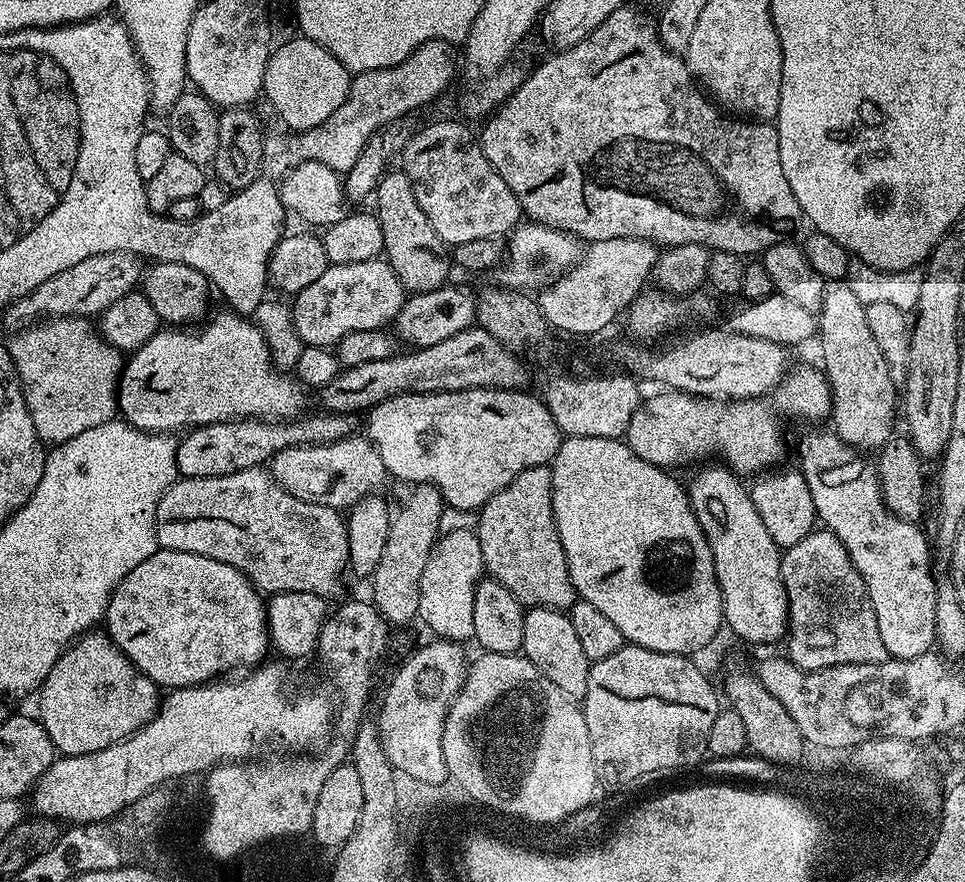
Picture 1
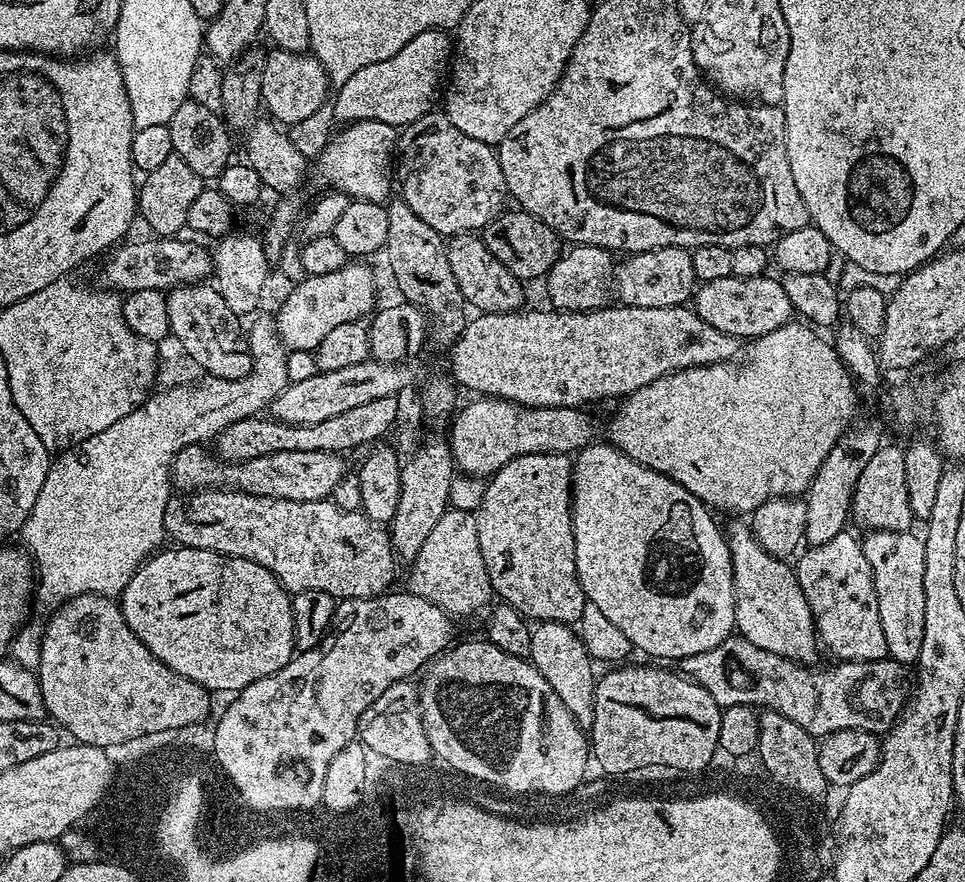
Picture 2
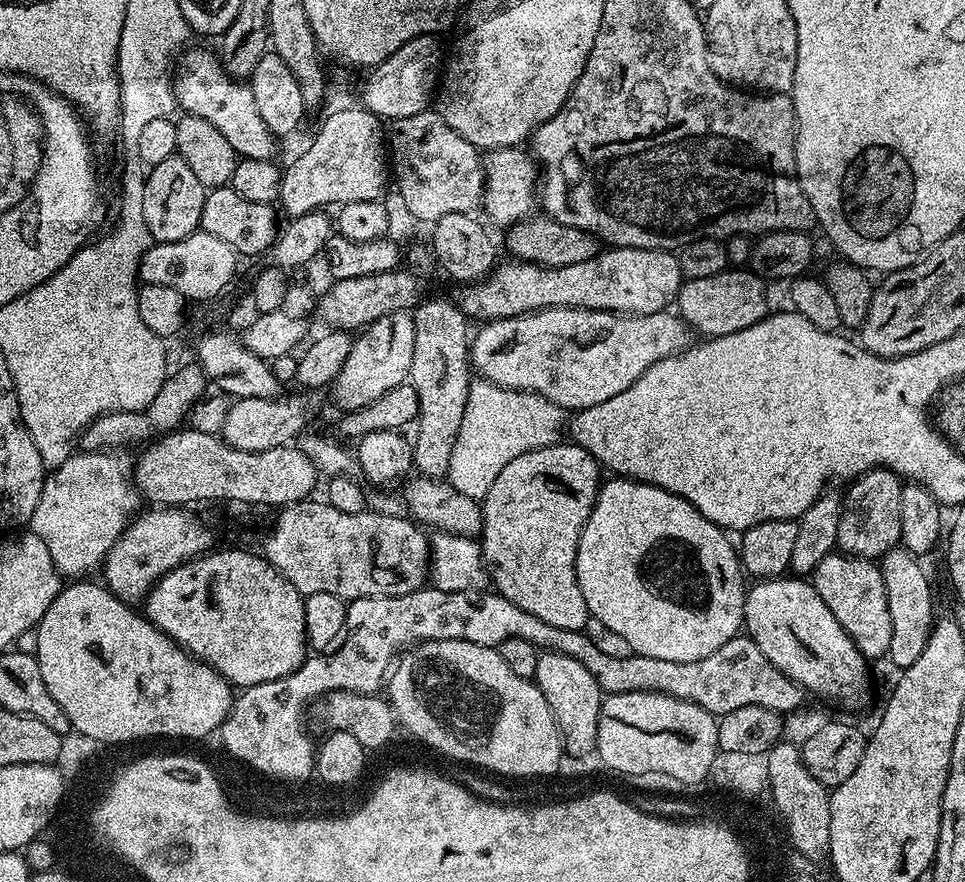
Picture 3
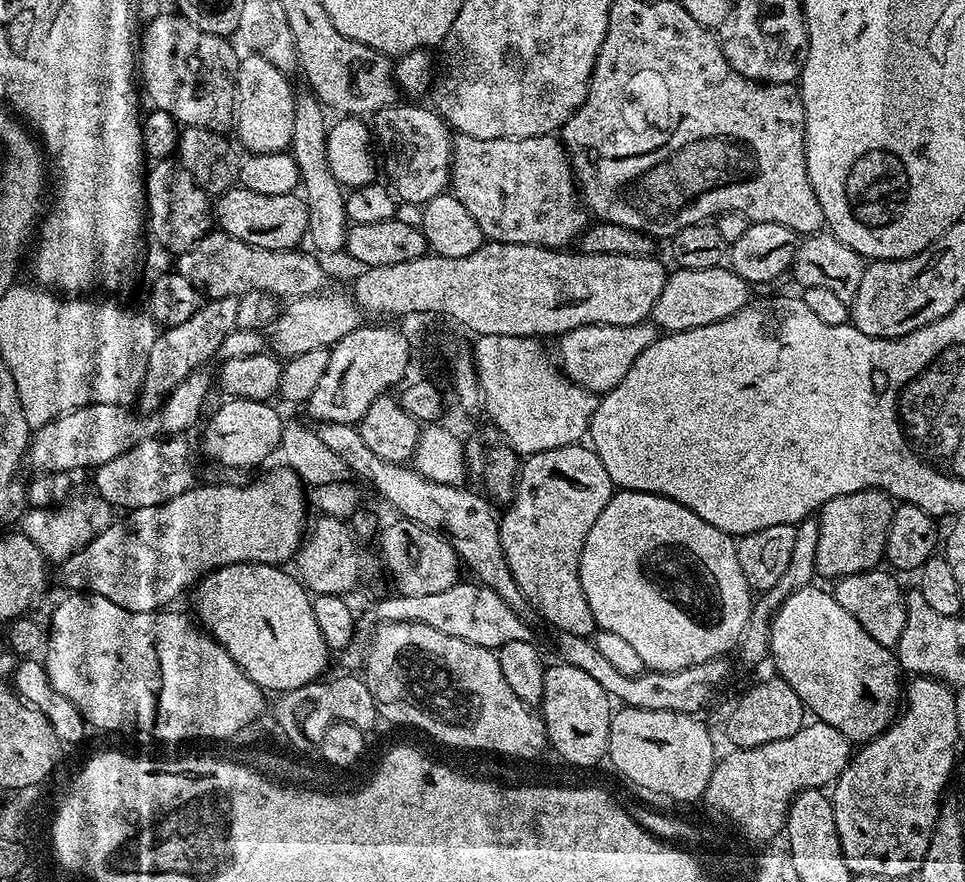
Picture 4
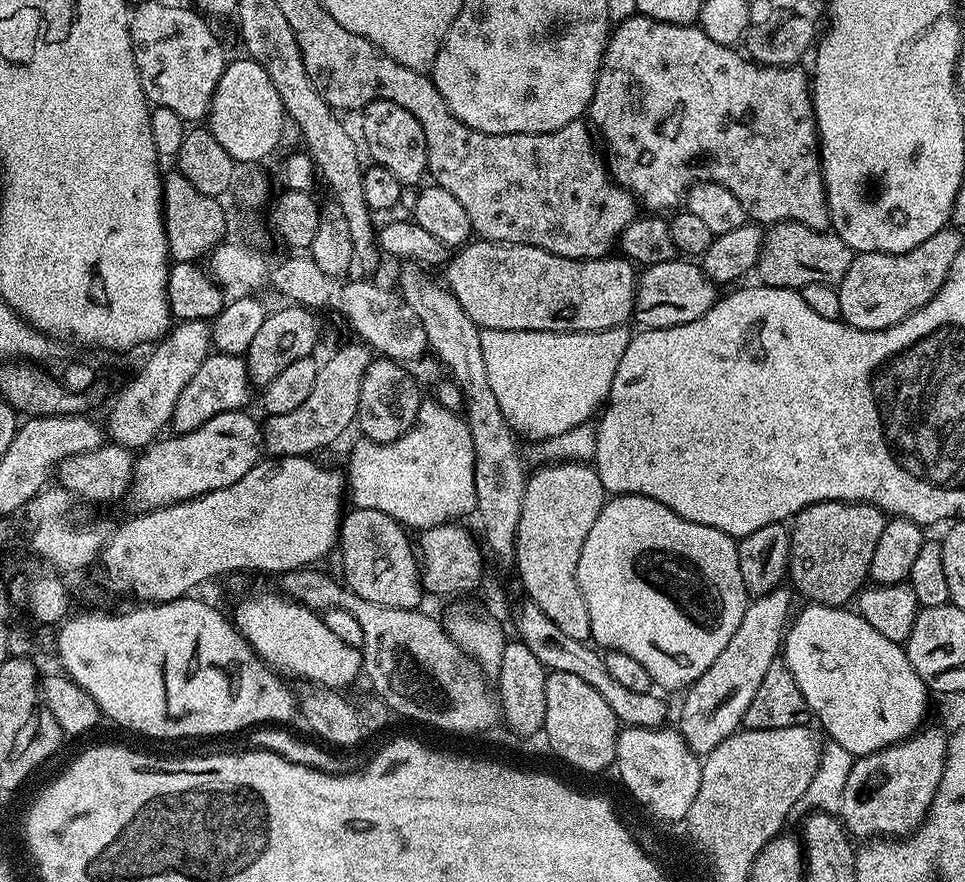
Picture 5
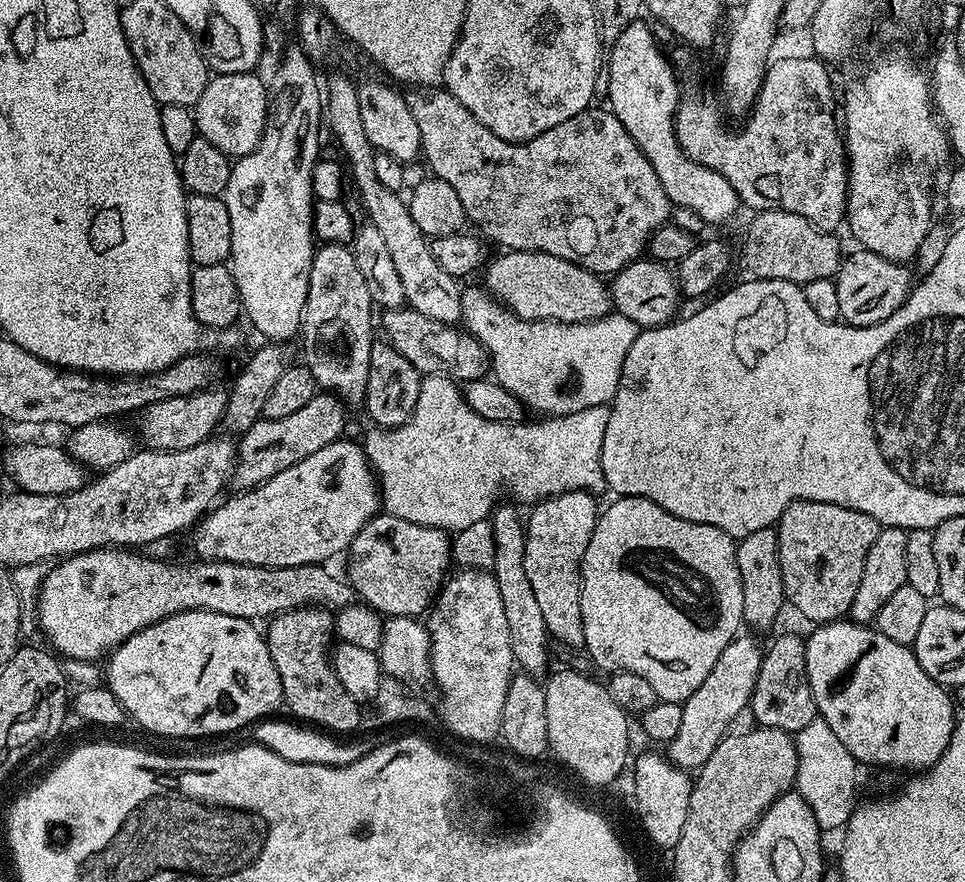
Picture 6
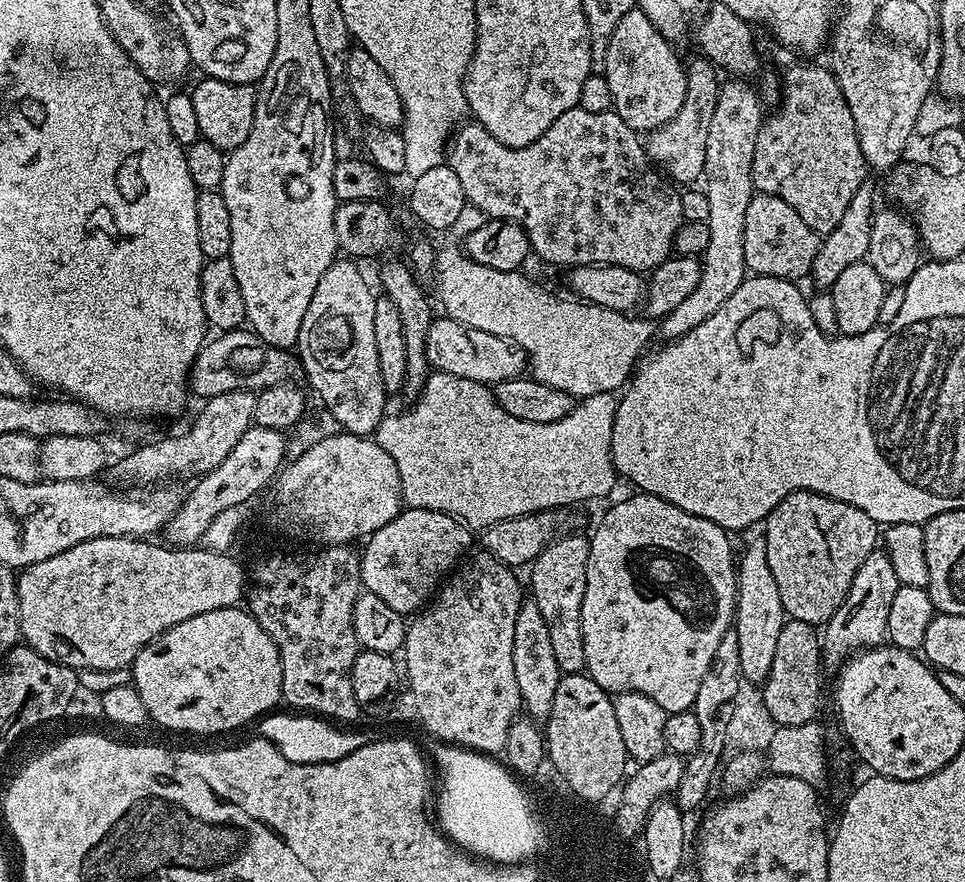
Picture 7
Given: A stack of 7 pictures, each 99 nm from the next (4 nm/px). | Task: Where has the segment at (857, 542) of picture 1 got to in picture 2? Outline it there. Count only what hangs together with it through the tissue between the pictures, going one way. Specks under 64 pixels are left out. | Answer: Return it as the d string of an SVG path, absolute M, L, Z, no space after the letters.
M915 531L868 532L862 540L866 562L870 562L870 570L874 574L878 618L882 618L888 656L905 666L919 661L922 630L926 626L926 594L922 590L924 542L916 535Z

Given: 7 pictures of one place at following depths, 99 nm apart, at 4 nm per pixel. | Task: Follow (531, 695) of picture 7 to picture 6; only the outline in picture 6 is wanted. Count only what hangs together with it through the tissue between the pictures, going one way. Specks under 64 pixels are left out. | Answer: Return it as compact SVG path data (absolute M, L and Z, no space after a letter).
M501 503L492 509L490 523L494 530L494 558L490 571L492 577L498 582L498 590L502 594L502 606L506 609L506 626L510 626L510 650L515 667L521 673L540 678L549 671L550 637L546 630L546 622L542 619L542 610L534 598L534 590L530 587L530 581L526 575L524 561L526 524L522 519L522 512L520 516L521 509L515 503L507 503Z

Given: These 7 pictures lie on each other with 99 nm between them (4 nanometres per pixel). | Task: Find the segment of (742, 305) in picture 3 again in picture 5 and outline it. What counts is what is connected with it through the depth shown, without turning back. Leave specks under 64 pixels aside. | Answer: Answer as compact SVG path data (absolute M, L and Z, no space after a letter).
M677 258L670 262L649 264L639 273L636 281L636 307L634 309L635 323L640 323L641 329L669 328L682 326L686 322L694 322L694 318L702 318L710 306L714 306L718 299L718 285L705 274L699 263L688 258Z

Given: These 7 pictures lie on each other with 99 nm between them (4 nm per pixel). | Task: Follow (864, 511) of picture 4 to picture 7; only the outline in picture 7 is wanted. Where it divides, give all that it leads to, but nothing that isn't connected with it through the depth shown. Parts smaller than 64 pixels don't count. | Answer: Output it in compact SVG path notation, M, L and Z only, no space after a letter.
M792 492L786 498L782 498L782 502L778 502L778 506L774 506L774 510L768 516L768 519L763 521L762 535L766 542L766 562L770 562L770 574L774 574L774 582L778 582L778 595L782 598L782 606L785 613L791 619L801 620L807 624L815 624L817 626L827 624L828 619L838 610L838 606L842 606L842 602L850 590L850 582L854 582L854 574L858 574L858 566L862 566L862 562L866 562L868 555L877 551L878 548L878 525L876 521L870 518L870 514L858 510L858 506L850 506L846 502L838 502L834 498L823 496L817 492Z

